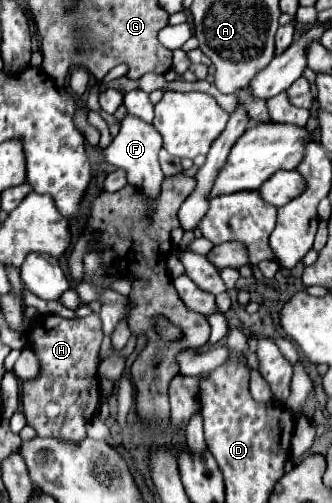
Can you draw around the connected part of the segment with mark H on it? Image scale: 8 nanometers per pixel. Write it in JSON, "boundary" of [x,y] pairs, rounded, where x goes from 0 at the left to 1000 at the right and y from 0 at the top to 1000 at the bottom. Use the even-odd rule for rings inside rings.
{"boundary":[[[289,624],[199,636],[181,628],[114,632],[90,660],[84,680],[120,716],[120,748],[72,759],[66,815],[84,843],[127,871],[187,871],[235,883],[259,871],[259,839],[289,823],[301,803],[301,763],[289,751],[289,712],[307,684],[307,640]]]}

